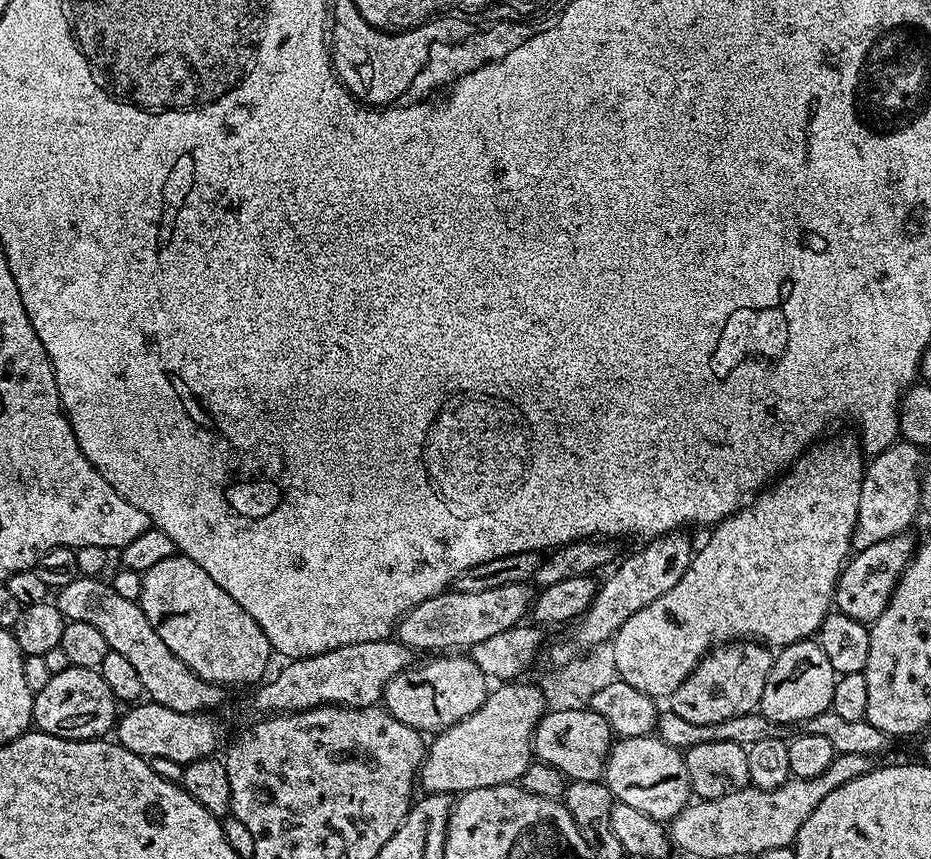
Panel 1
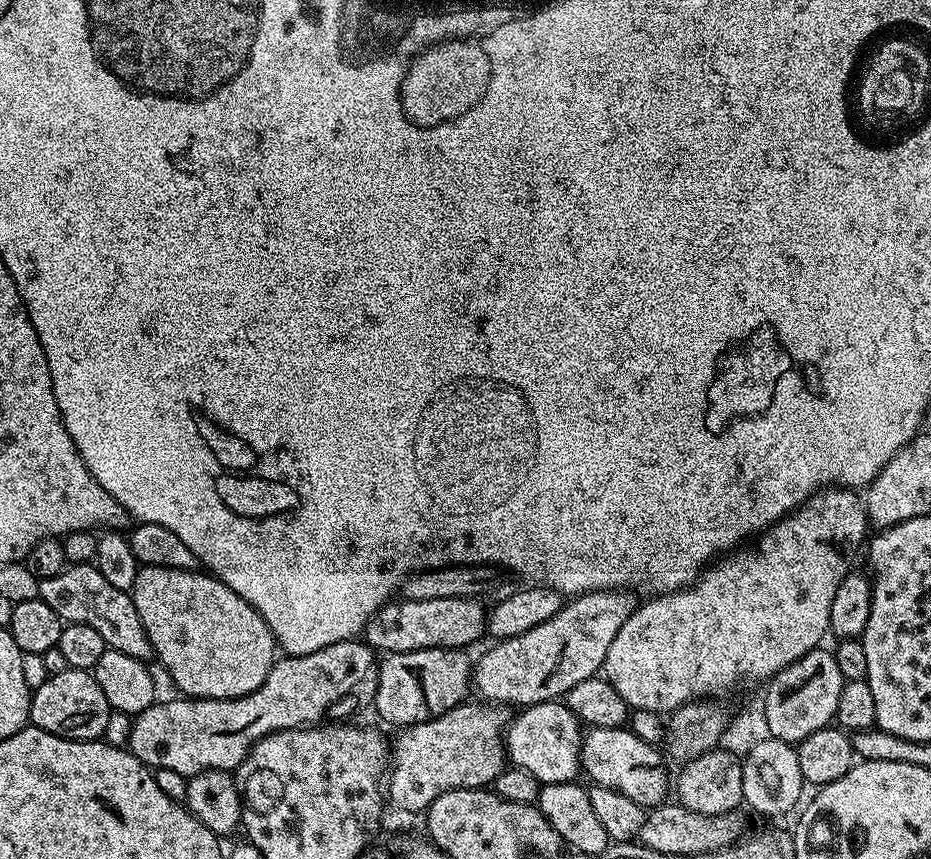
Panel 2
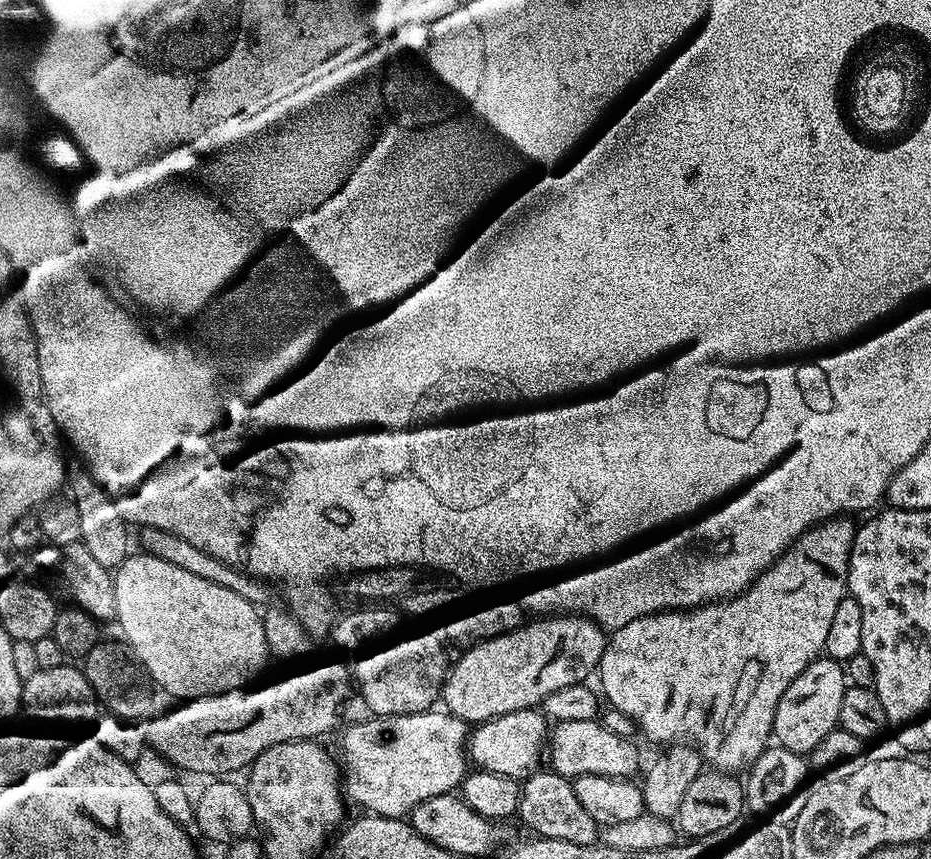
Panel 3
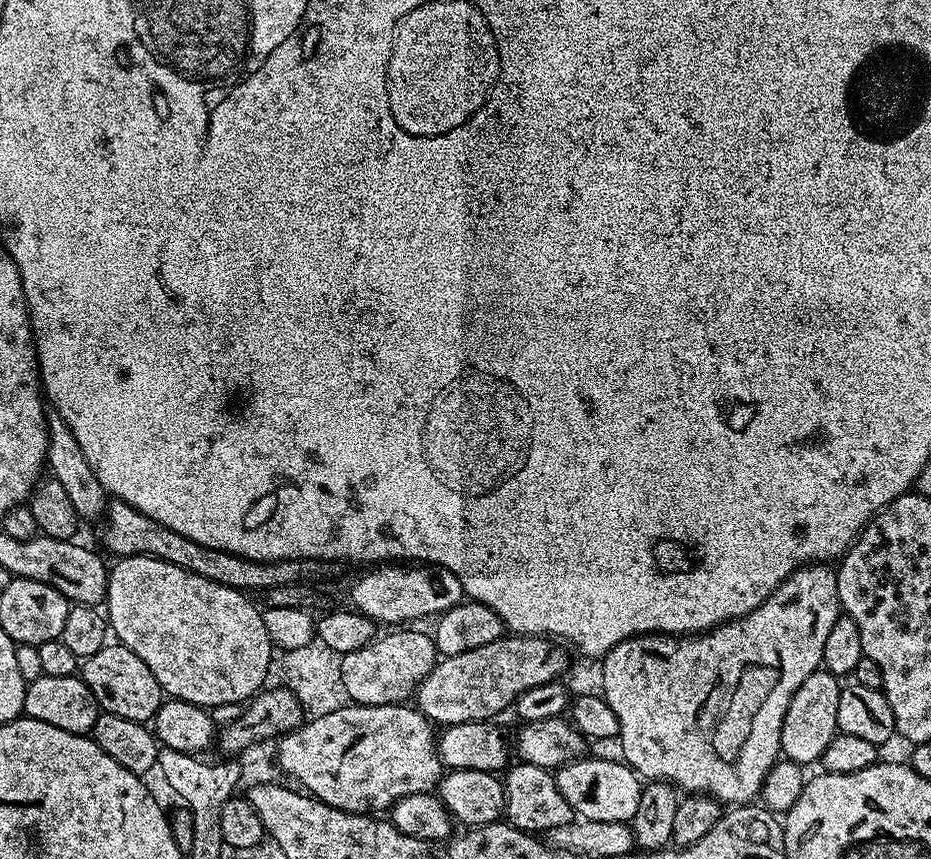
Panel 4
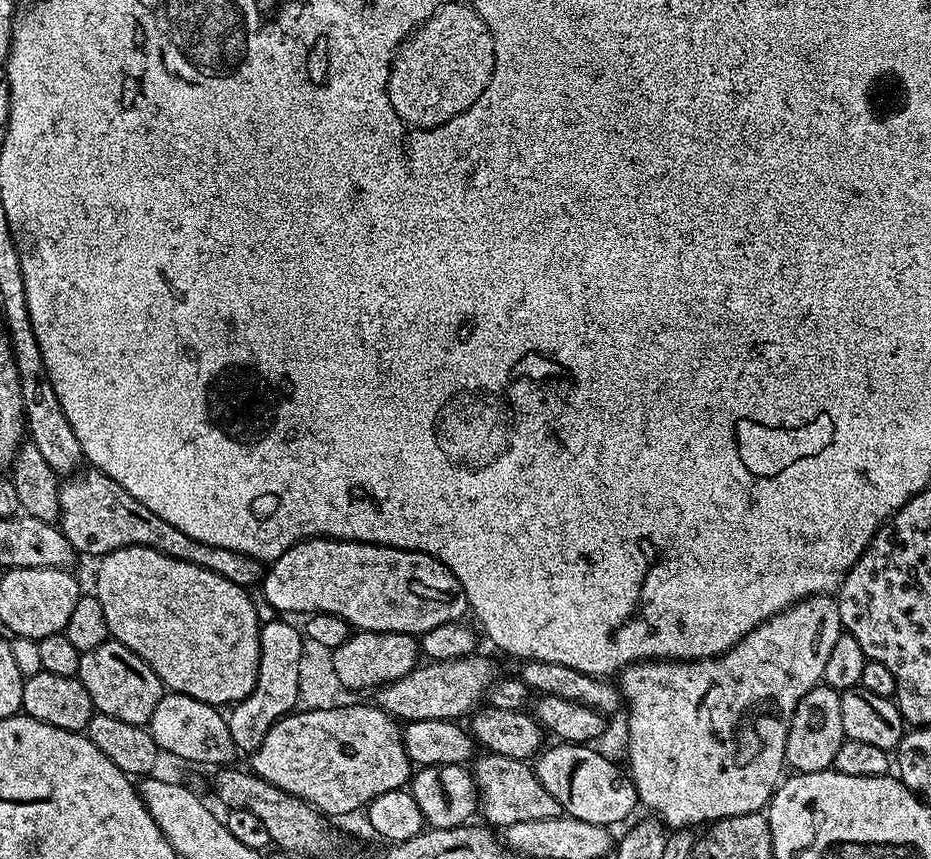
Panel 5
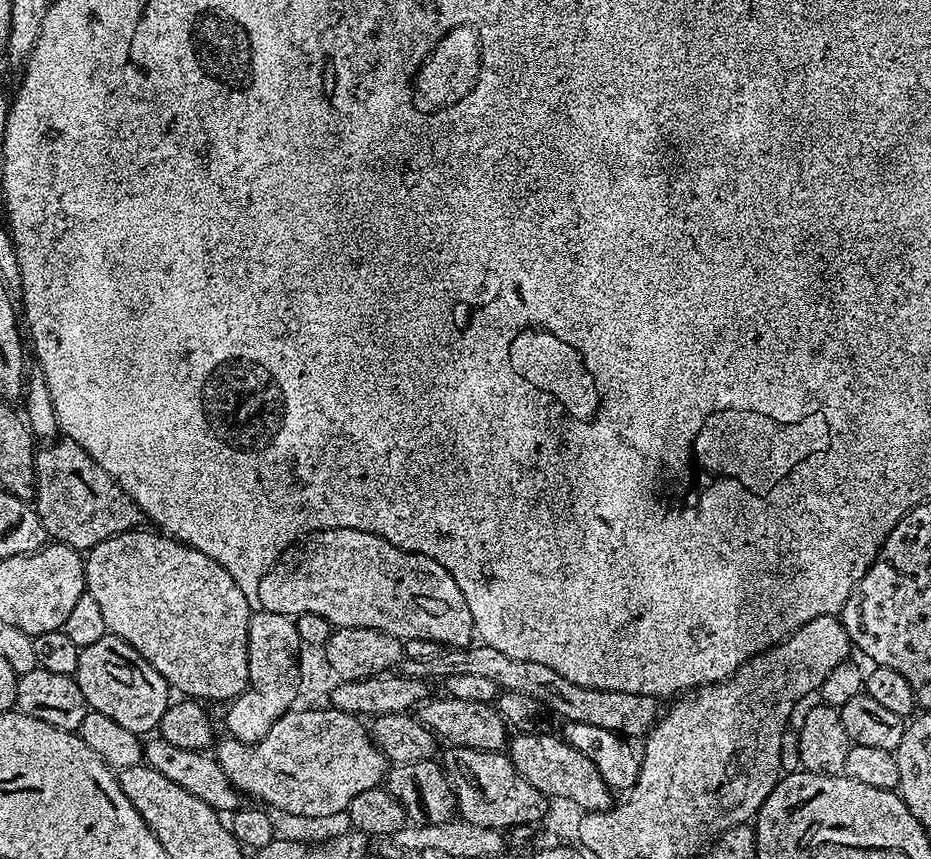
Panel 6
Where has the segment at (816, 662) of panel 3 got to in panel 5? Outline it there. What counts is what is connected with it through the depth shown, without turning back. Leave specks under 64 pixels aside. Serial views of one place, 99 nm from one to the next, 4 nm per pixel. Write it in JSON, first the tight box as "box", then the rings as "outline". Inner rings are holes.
{"box":[784,682,846,773],"outline":[[[821,682],[801,698],[790,718],[790,730],[786,738],[784,755],[787,767],[793,773],[829,771],[838,754],[838,746],[842,746],[844,739],[846,737],[842,730],[840,692]]]}

